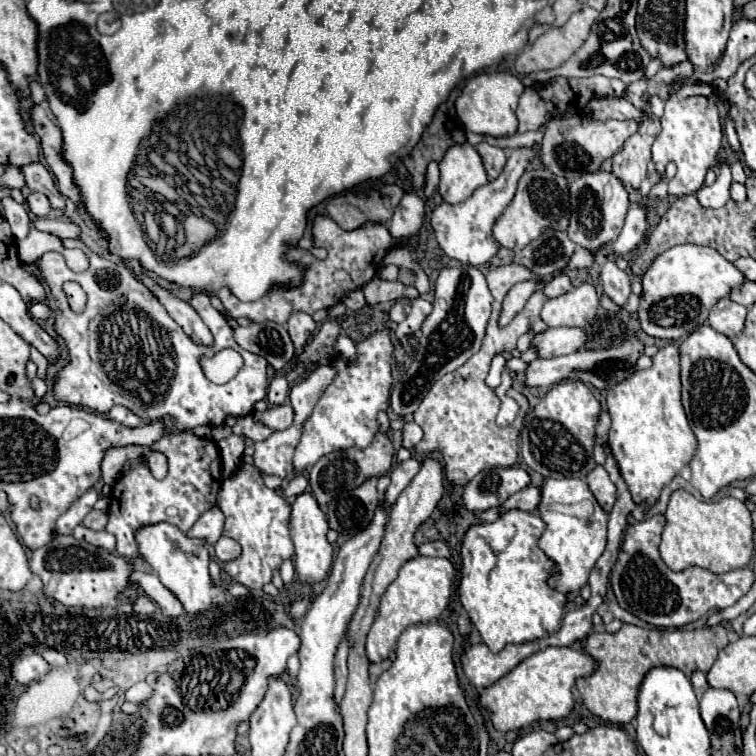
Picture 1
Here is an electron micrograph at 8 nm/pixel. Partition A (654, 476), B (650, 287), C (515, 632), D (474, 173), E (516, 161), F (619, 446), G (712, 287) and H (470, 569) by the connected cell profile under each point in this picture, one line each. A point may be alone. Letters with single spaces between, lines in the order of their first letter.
A F
B G
C H
D
E

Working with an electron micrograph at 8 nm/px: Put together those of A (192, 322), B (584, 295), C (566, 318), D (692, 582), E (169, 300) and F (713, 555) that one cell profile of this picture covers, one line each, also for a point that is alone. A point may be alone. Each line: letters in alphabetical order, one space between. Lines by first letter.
A E
B C
D
F

